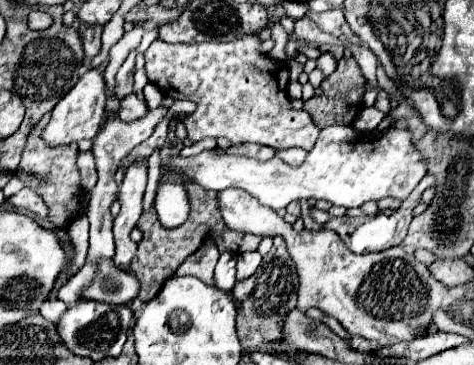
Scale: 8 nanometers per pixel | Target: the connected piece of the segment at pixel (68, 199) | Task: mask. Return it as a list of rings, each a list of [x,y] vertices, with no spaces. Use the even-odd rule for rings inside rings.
[[[48,112],[33,126],[31,134],[27,136],[27,144],[23,148],[23,154],[21,154],[21,164],[19,164],[19,170],[21,170],[21,176],[19,180],[33,188],[43,200],[45,204],[49,206],[49,222],[55,226],[55,228],[67,228],[75,218],[77,214],[81,212],[81,186],[79,186],[79,170],[77,170],[77,144],[69,144],[69,146],[57,146],[57,148],[49,148],[43,144],[43,138],[41,138],[41,132],[43,128],[47,126],[51,118],[51,112]]]

